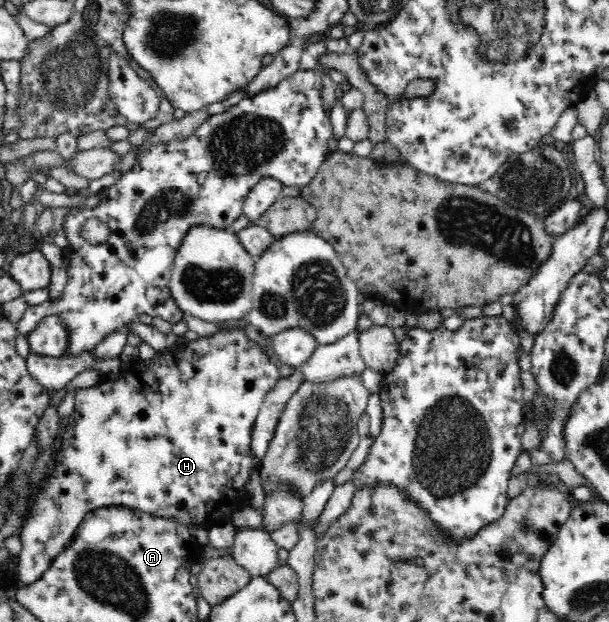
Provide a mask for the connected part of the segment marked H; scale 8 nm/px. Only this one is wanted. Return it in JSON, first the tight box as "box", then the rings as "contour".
{"box":[17,331,281,585],"contour":[[[241,331],[217,332],[212,336],[198,337],[189,341],[185,348],[177,345],[168,351],[157,351],[147,362],[140,358],[136,363],[126,364],[120,373],[111,381],[105,379],[88,388],[76,390],[74,397],[74,412],[69,423],[64,426],[60,451],[54,456],[53,468],[50,477],[40,482],[40,491],[33,497],[20,529],[22,552],[17,558],[19,561],[19,577],[24,585],[33,582],[50,567],[50,564],[64,549],[70,545],[72,537],[76,535],[82,523],[89,519],[89,514],[106,507],[126,507],[138,512],[147,513],[157,519],[175,519],[183,527],[194,529],[200,527],[210,531],[216,526],[225,526],[231,523],[232,515],[244,507],[248,507],[248,485],[252,481],[252,473],[259,468],[259,460],[254,456],[251,447],[254,425],[256,424],[259,409],[262,407],[266,394],[278,383],[281,378],[279,368],[255,343],[252,343]]]}

